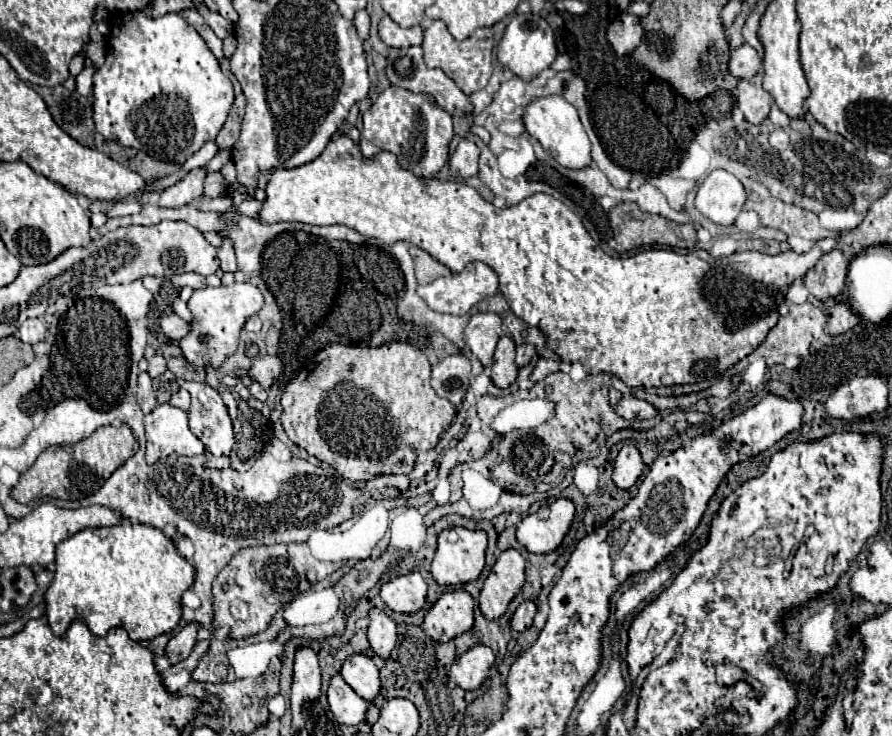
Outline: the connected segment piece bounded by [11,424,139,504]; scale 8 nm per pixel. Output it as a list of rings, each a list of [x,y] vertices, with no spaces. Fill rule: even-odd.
[[[101,426],[97,428],[89,438],[69,444],[69,446],[51,446],[47,448],[37,462],[21,474],[19,484],[13,488],[13,498],[21,504],[29,504],[37,498],[61,498],[61,500],[81,500],[91,494],[95,494],[103,482],[117,470],[117,466],[123,466],[127,458],[131,458],[139,450],[139,442],[133,436],[129,426]]]

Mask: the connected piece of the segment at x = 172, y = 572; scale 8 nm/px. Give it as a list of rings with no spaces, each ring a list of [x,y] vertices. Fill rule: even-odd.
[[[131,522],[73,534],[57,546],[55,566],[55,580],[45,594],[45,602],[49,626],[57,636],[65,636],[73,620],[81,620],[95,636],[105,636],[109,628],[121,626],[133,640],[153,640],[177,628],[181,620],[181,596],[195,580],[195,568],[179,556],[175,544],[161,530]]]

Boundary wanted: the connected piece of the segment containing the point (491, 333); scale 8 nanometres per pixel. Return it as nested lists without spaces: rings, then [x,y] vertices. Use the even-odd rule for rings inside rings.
[[[479,312],[471,316],[463,336],[473,356],[477,356],[481,364],[487,368],[493,362],[493,352],[501,338],[501,318],[493,312]]]

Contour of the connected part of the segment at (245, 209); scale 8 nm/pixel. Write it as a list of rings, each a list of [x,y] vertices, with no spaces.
[[[245,200],[243,204],[237,206],[237,210],[243,214],[243,216],[251,216],[251,218],[257,218],[259,212],[261,212],[261,204],[257,200]]]

